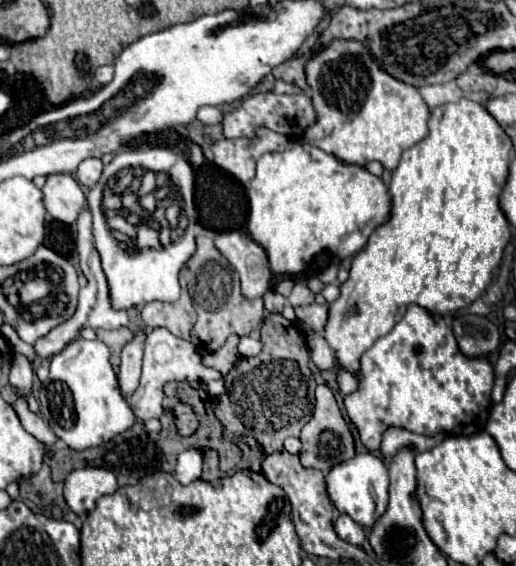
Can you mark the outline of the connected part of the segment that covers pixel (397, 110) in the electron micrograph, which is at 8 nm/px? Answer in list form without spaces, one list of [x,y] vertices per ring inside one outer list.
[[[333,39],[323,49],[315,51],[313,57],[305,63],[305,75],[311,89],[313,109],[317,111],[317,123],[307,127],[299,137],[295,137],[295,141],[315,145],[347,163],[365,165],[369,161],[379,161],[385,169],[395,169],[401,153],[427,135],[429,107],[425,105],[417,87],[401,83],[399,79],[393,79],[393,75],[385,75],[379,63],[371,59],[365,41]]]

